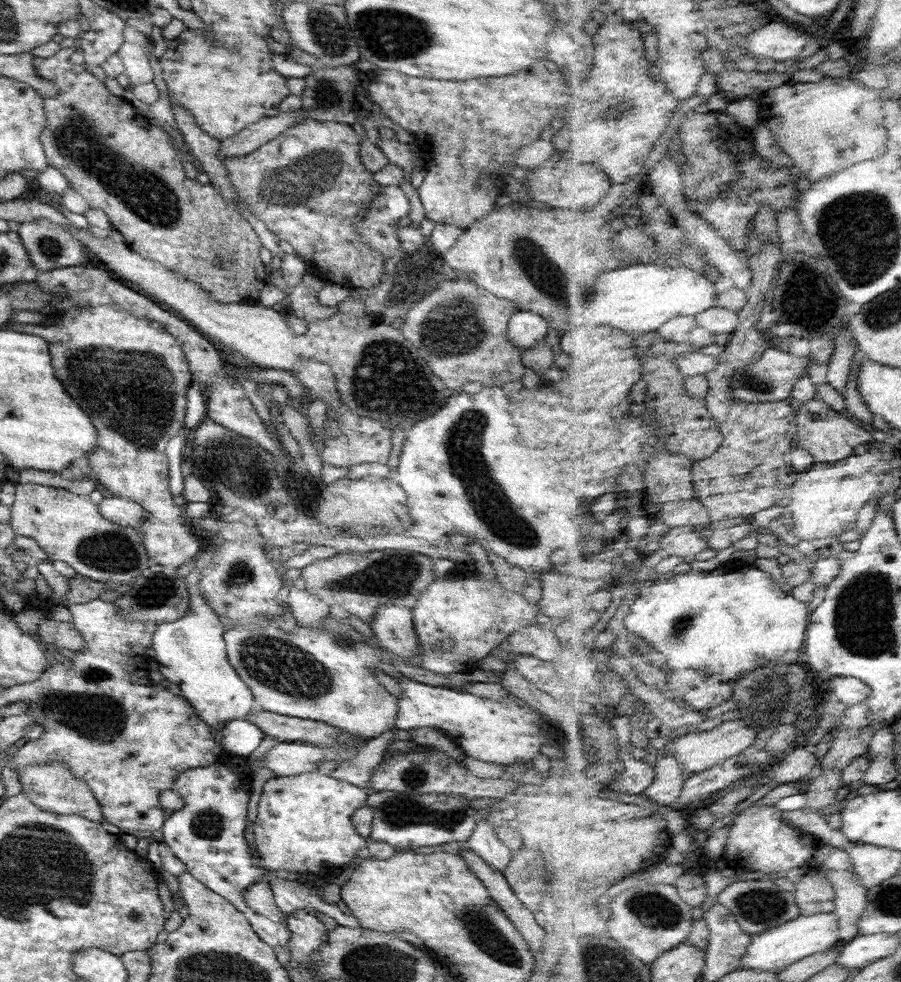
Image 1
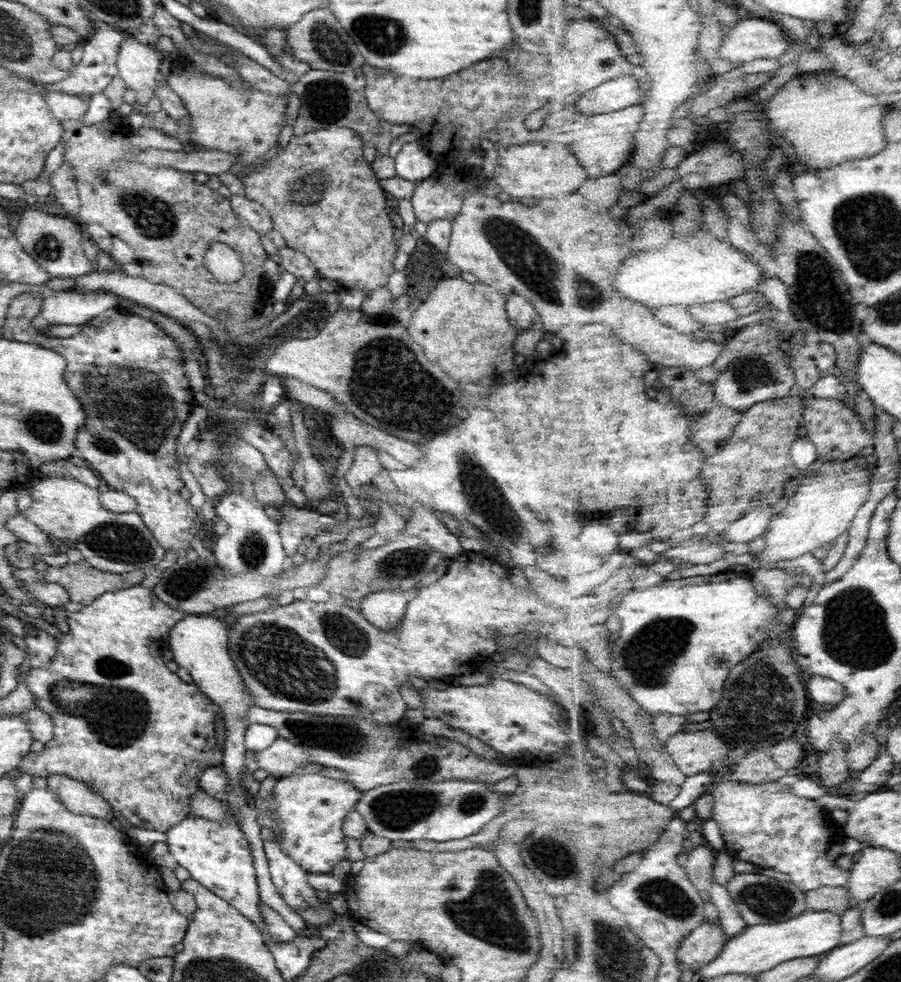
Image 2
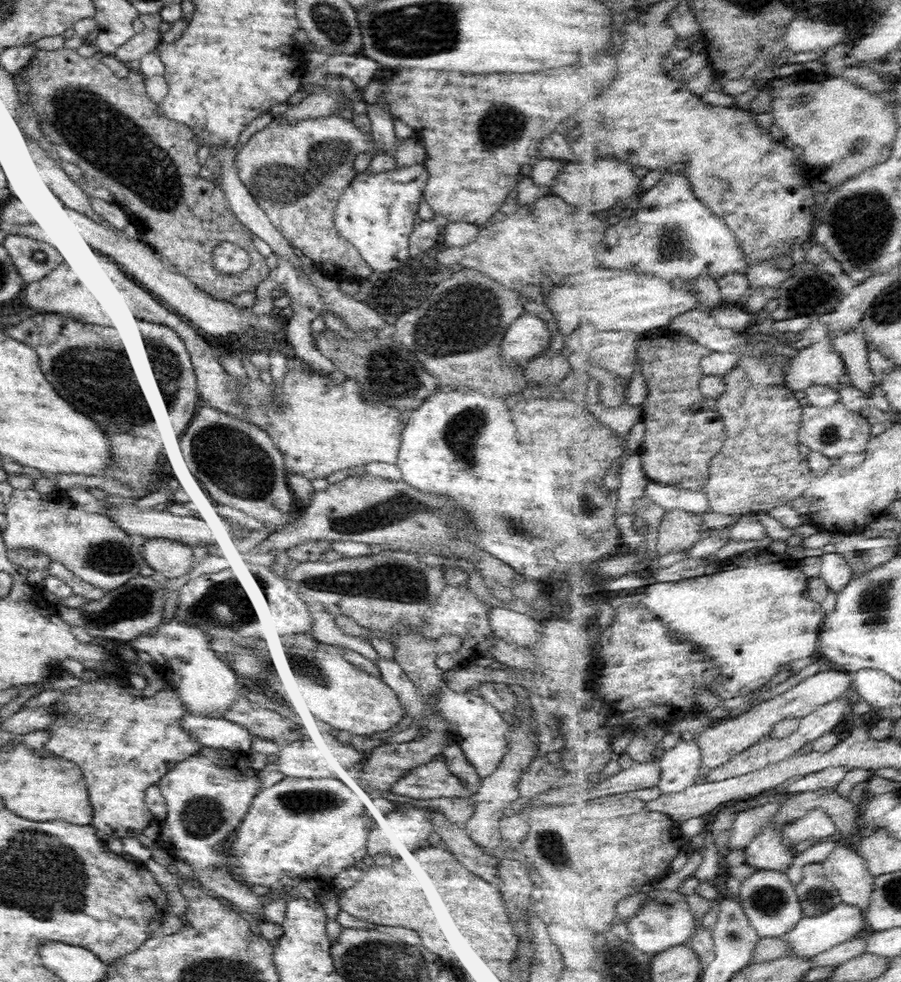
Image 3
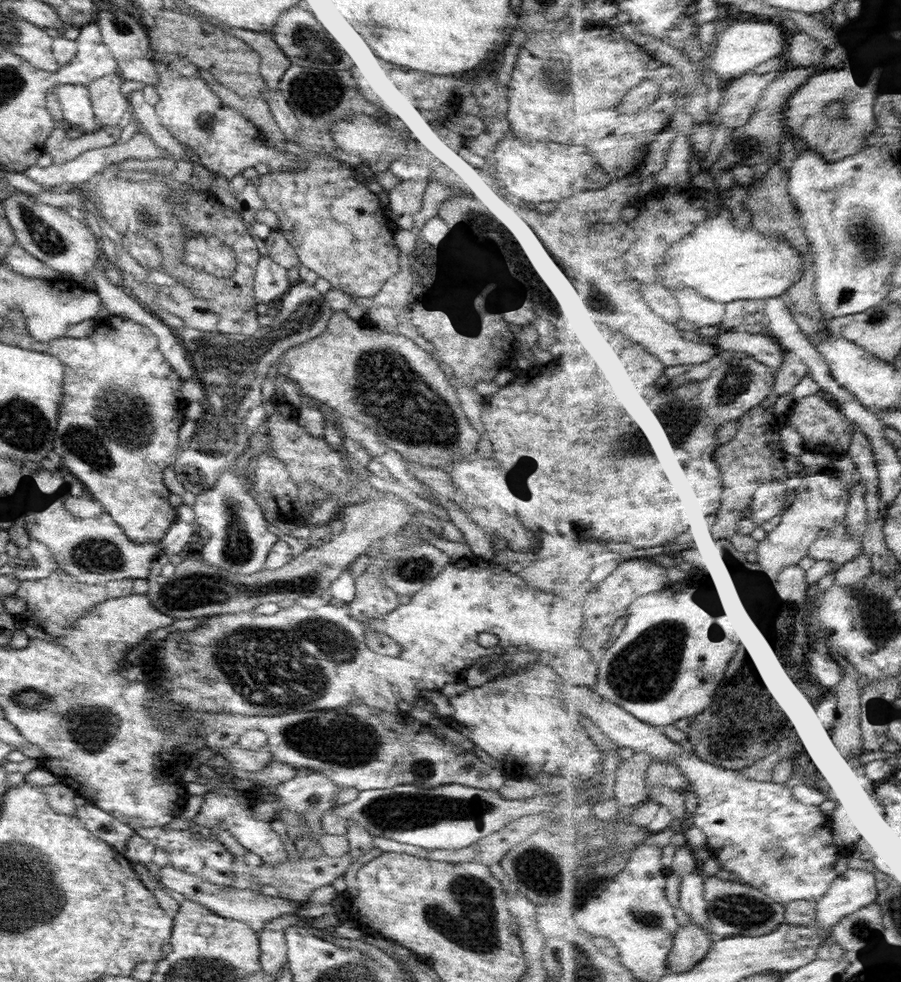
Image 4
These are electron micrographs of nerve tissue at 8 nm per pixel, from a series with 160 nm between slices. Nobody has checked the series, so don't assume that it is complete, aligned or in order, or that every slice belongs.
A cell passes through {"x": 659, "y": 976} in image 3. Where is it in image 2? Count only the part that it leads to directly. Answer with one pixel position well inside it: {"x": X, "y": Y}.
{"x": 703, "y": 949}

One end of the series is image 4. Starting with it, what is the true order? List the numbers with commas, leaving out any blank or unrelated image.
4, 2, 1, 3

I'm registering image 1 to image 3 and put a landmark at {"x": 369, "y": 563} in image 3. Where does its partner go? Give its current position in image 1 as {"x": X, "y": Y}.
{"x": 368, "y": 564}

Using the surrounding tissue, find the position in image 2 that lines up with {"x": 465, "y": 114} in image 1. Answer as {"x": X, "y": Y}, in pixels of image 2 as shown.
{"x": 455, "y": 111}

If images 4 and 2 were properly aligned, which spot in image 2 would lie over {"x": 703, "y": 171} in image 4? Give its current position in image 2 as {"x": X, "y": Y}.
{"x": 691, "y": 168}

